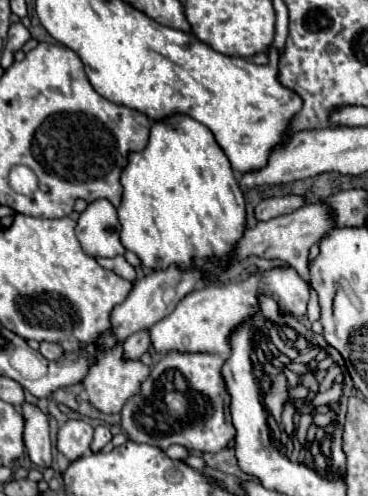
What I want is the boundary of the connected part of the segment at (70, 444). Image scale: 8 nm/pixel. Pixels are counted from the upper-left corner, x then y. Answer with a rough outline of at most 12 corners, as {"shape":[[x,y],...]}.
{"shape":[[67,419],[57,449],[71,461],[89,453],[93,427]]}

